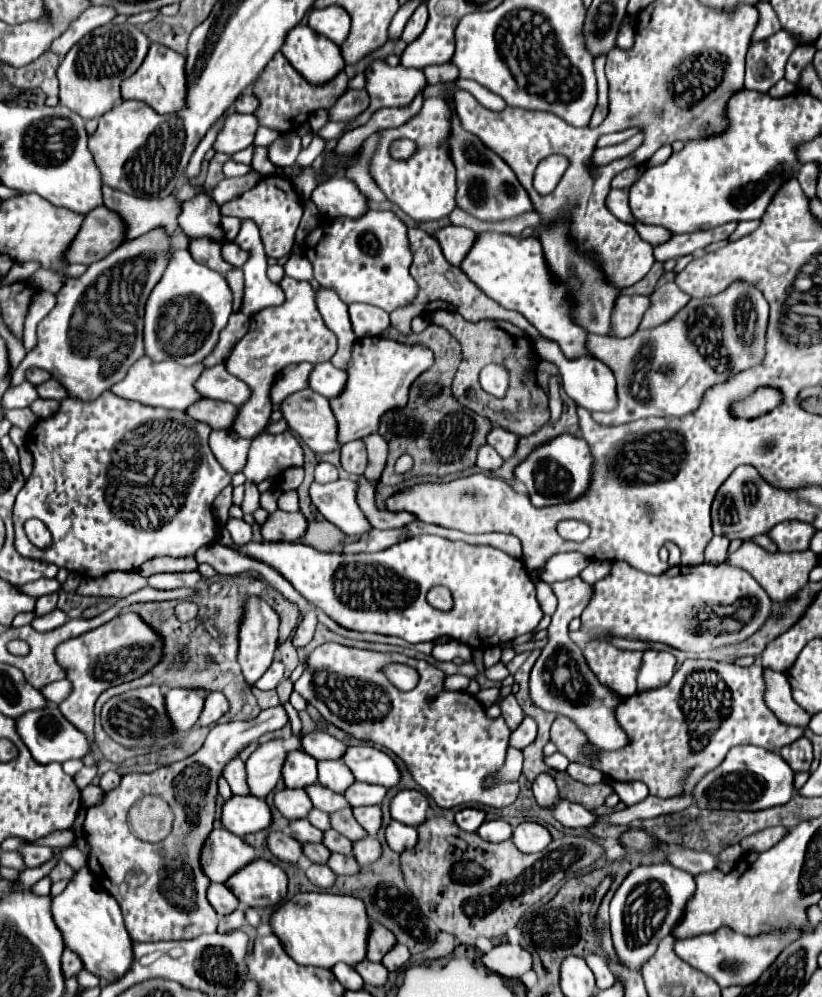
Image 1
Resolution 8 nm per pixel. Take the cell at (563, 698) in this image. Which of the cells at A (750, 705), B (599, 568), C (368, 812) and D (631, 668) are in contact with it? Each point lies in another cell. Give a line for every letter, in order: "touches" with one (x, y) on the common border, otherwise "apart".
A: touches (620, 728)
B: touches (583, 580)
C: apart
D: touches (596, 677)

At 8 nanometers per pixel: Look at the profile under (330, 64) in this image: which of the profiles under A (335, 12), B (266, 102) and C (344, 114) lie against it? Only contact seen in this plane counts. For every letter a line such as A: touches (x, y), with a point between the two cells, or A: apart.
A: touches (322, 34)
B: touches (301, 73)
C: apart

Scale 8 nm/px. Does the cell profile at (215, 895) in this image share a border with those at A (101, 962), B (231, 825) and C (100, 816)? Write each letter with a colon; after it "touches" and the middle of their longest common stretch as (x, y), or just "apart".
A: apart
B: apart
C: touches (209, 902)

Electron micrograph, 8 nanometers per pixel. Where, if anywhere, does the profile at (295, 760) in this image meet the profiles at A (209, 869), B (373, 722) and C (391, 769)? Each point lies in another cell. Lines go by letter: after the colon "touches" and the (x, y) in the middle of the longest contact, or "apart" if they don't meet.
A: apart
B: apart
C: apart

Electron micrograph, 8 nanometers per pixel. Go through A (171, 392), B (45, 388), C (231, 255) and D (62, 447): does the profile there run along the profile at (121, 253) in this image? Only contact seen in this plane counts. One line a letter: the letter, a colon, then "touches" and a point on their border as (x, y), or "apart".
A: touches (126, 371)
B: touches (61, 385)
C: apart
D: touches (87, 401)

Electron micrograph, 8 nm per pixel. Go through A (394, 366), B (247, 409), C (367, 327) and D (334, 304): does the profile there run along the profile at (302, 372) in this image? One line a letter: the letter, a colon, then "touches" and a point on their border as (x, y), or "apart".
A: apart
B: touches (279, 372)
C: apart
D: apart

